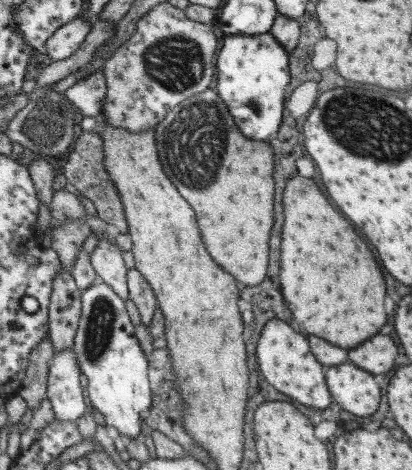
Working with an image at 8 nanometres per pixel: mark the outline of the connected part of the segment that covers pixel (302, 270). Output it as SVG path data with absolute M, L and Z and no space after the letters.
M293 176L285 182L283 190L283 230L281 230L281 256L279 256L279 284L283 300L293 318L307 334L319 336L339 348L355 348L369 336L373 336L385 324L385 282L377 262L369 260L357 246L357 232L341 218L319 192L313 180Z

